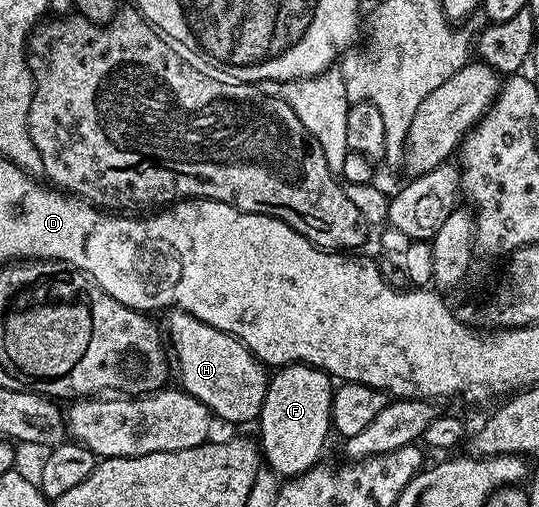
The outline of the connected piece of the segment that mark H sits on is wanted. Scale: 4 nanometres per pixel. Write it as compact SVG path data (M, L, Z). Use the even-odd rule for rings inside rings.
M173 310L168 313L169 316L169 336L167 332L167 344L171 349L171 360L175 365L175 376L177 376L181 381L179 381L180 387L187 394L191 394L196 400L199 402L203 402L203 406L207 406L210 412L213 413L214 417L218 421L226 420L229 424L249 424L258 419L261 414L261 407L263 406L263 398L267 394L267 390L269 389L269 376L267 375L266 365L262 364L260 360L257 359L256 356L253 355L252 352L249 351L248 348L245 347L244 344L241 343L240 340L236 340L231 334L227 334L223 330L215 330L211 326L207 326L203 322L199 322L199 318L195 318L191 314L187 314L186 312L182 312L180 310Z

